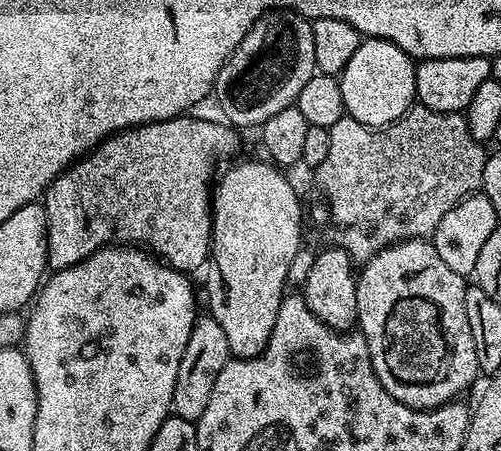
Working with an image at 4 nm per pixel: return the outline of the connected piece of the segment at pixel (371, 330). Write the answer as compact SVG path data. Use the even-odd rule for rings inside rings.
M408 239L406 241L398 241L396 245L385 247L377 255L373 255L367 261L362 262L361 268L357 273L355 286L357 287L358 332L362 333L365 343L369 347L371 366L377 375L377 379L381 379L381 387L385 387L385 391L389 391L389 395L393 395L393 399L397 399L414 409L436 409L442 405L449 404L453 400L462 398L464 396L462 393L475 380L480 380L477 347L473 343L473 331L469 327L469 315L465 311L465 291L467 290L468 282L465 280L464 274L451 270L441 260L441 255L437 255L434 244L430 240Z

